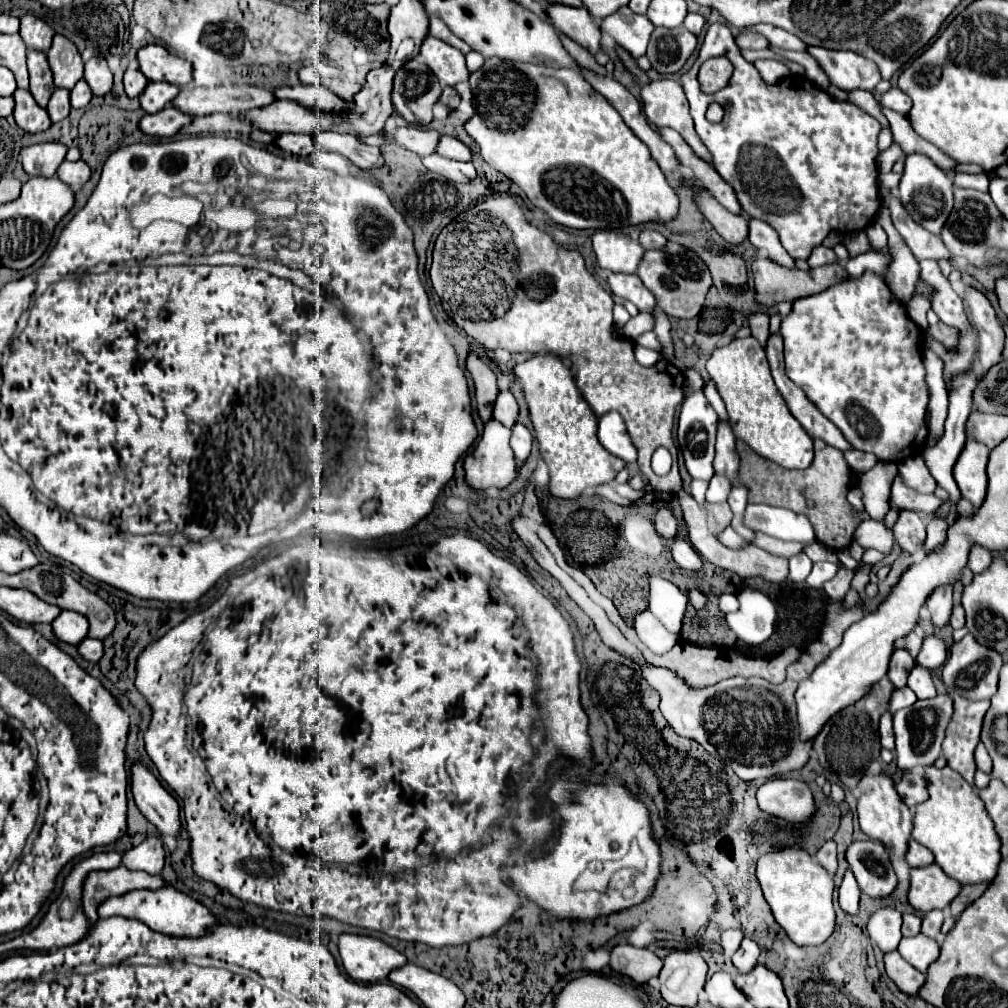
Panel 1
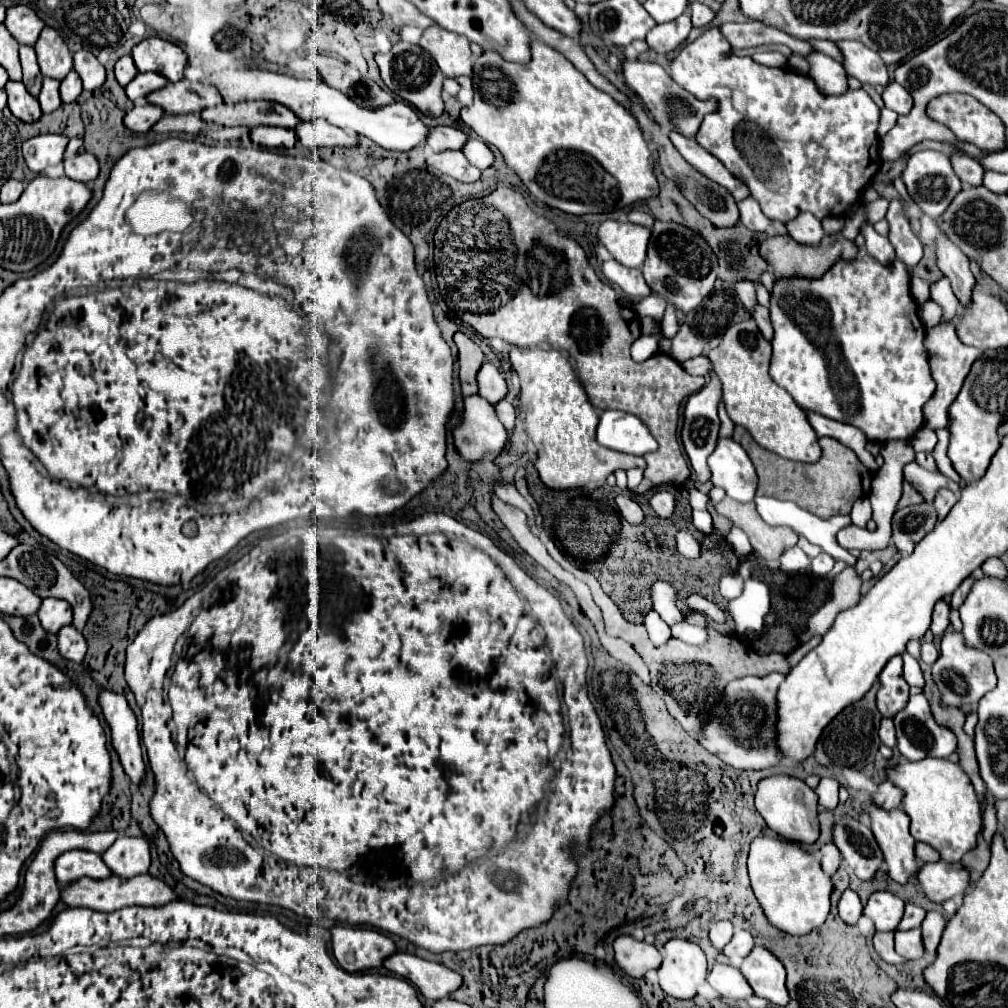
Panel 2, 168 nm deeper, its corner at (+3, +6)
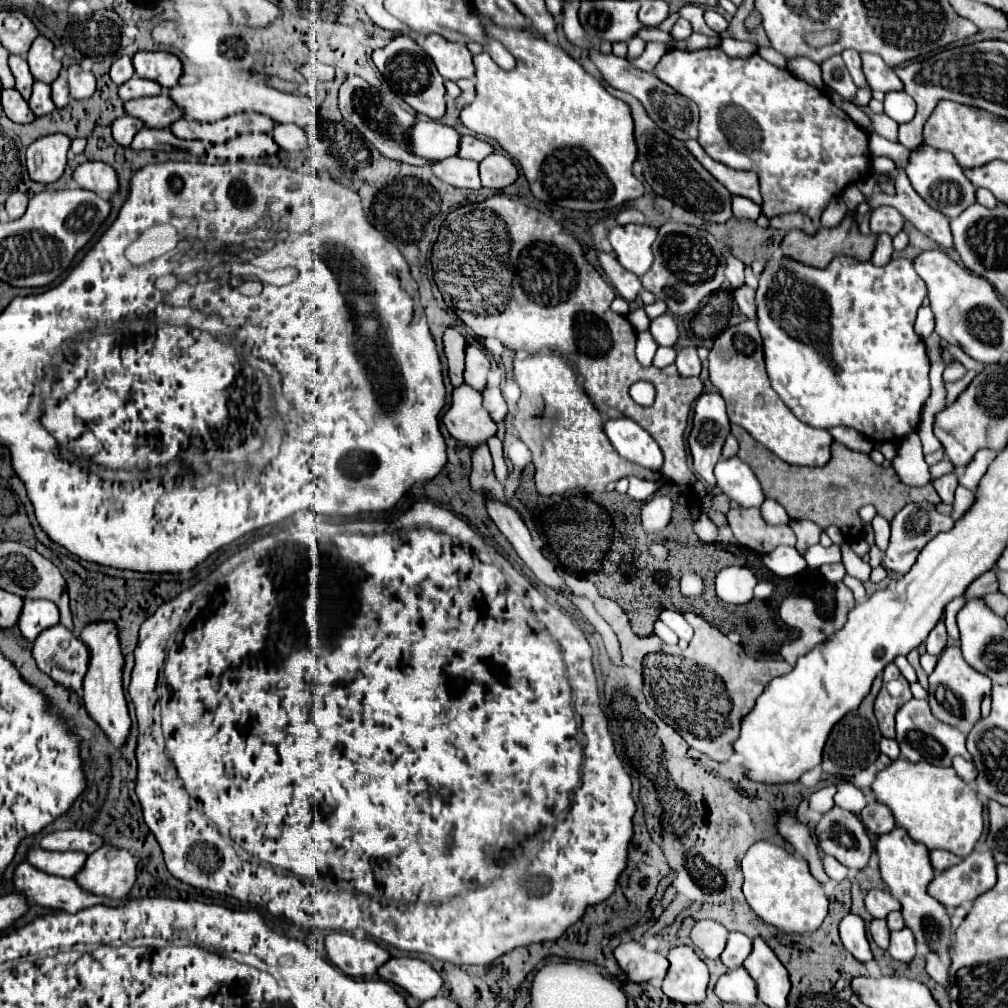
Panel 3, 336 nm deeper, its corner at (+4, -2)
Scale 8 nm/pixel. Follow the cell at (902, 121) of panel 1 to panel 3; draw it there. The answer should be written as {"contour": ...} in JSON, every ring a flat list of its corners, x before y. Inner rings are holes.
{"contour":[[977,187,975,199,977,199,977,203,981,203,981,205,985,205,985,207,995,207,995,203,997,203,995,195,991,195,991,191,987,191,987,189,983,189,983,187]]}

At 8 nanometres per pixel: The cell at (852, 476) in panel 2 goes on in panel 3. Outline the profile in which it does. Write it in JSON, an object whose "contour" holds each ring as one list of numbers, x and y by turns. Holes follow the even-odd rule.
{"contour":[[731,425,731,433,739,441,739,453,737,453,739,459,743,459,755,471,763,487,765,499,779,501,791,519,809,519,817,523,823,531,829,525,839,527,841,533,845,533,847,541,855,541,861,535,863,523,857,511,863,505,875,505,879,513,887,521,891,521,893,515,899,513,909,503,923,503,923,501,939,503,941,501,931,485,921,489,909,487,901,483,893,467,883,469,875,465,869,459,869,455,851,451,843,447,841,443,831,445,831,459,823,467,791,467,783,463,777,455,771,455,771,451,767,451,761,443,755,443,755,439,751,439,751,435,747,435,747,431,743,431,741,427]]}

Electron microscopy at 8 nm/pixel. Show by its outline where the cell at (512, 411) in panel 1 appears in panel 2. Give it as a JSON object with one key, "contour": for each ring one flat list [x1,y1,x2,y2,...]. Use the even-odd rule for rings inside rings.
{"contour":[[488,361,482,363,482,367,476,375,476,381,478,381,478,395,484,397,486,401,490,401,492,405,506,397,504,375,492,363,488,363]]}

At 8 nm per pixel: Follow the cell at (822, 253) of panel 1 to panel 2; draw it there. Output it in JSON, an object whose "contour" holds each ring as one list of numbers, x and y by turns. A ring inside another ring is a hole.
{"contour":[[812,213,798,215,796,219,792,219,792,223,786,223,786,229,802,245,818,245,824,237,824,229]]}

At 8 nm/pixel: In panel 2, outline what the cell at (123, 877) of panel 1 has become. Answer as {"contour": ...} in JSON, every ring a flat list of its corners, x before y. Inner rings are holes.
{"contour":[[74,849,74,851,66,851,64,855,58,855,54,863,54,871,60,885,72,883,80,877,106,879,112,875,98,853,90,853,84,849]]}

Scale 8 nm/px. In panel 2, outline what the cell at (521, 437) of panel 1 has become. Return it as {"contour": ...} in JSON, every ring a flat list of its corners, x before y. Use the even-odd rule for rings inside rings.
{"contour":[[502,399,500,403,494,405,494,409,496,409,496,415,498,415,498,419,502,421,502,425,504,425,508,431,512,431,512,429,514,429,514,419,516,419,514,407,512,407,506,399]]}

